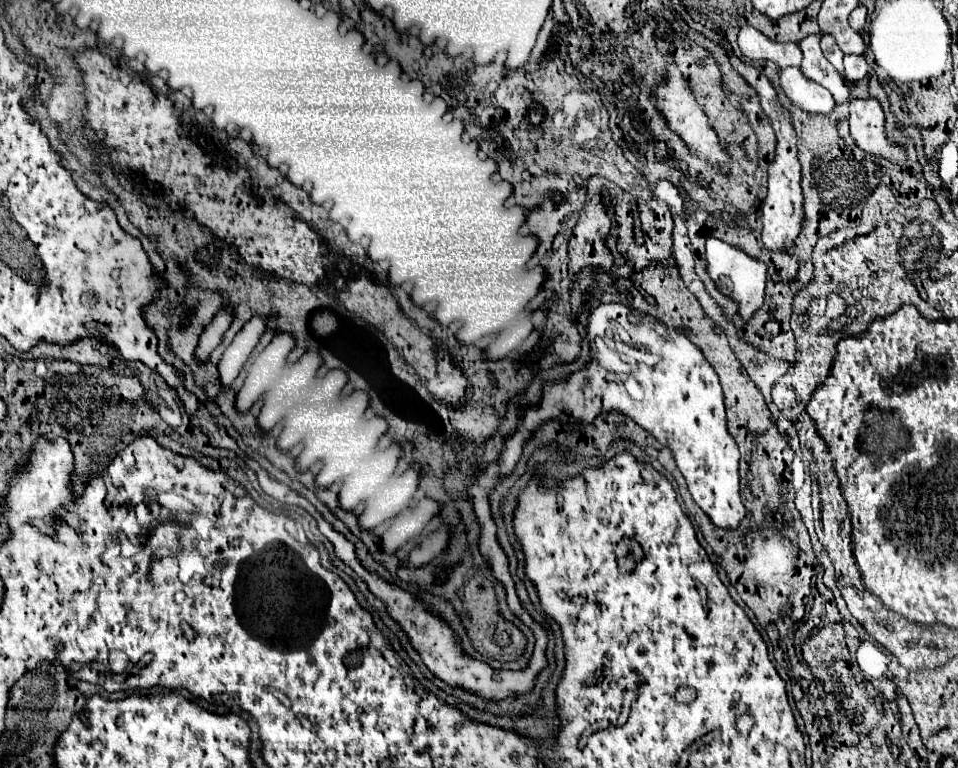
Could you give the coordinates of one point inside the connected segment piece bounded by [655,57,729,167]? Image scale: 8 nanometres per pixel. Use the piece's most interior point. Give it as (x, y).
(674, 100)

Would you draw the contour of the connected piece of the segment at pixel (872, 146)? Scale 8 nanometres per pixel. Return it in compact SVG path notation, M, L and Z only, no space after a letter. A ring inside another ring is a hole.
M853 99L849 105L851 117L851 135L857 141L857 145L873 155L887 157L891 153L891 143L885 137L883 123L885 115L881 111L881 105L877 99Z

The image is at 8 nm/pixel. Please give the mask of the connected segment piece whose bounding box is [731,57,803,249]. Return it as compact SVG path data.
M731 57L731 65L739 71L739 75L745 79L749 87L753 87L761 99L761 109L767 113L771 127L777 135L777 147L775 147L775 159L769 163L767 173L769 173L769 185L767 185L767 197L763 201L763 245L767 249L781 249L791 245L795 237L801 231L801 219L803 219L803 195L801 195L801 165L797 159L797 147L795 147L795 131L791 127L789 113L779 105L775 89L771 81L757 71L755 67L745 67L739 59Z

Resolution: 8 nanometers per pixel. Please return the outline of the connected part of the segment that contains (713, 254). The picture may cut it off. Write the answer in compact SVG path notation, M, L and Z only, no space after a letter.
M709 237L707 239L707 271L717 283L719 291L723 291L725 295L733 297L739 303L739 315L743 321L747 321L763 305L763 291L767 283L767 263L765 261L749 257L743 249L729 245L727 241Z

